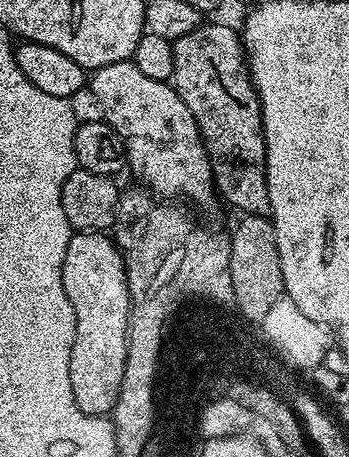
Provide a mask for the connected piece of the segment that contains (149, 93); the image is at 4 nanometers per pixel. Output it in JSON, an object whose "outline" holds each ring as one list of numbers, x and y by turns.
{"outline":[[129,61,99,67,91,72,90,86,98,105,104,110,103,122,110,124,124,143,127,170,144,187,149,187,164,201,185,199,208,211,218,203,218,192,212,182,210,157,204,148,194,113,178,97,171,82,146,77]]}

